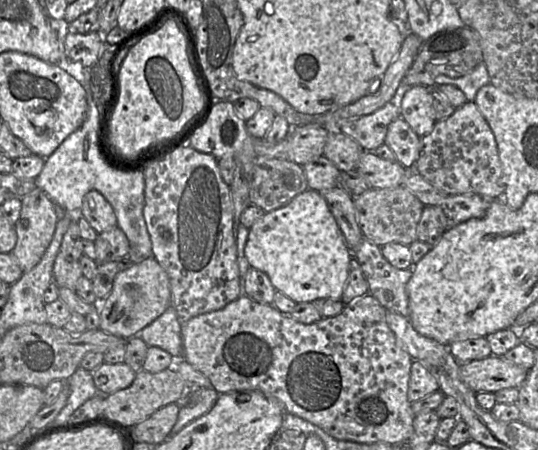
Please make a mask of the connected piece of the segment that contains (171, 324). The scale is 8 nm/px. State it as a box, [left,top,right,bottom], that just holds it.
[134,306,182,358]

